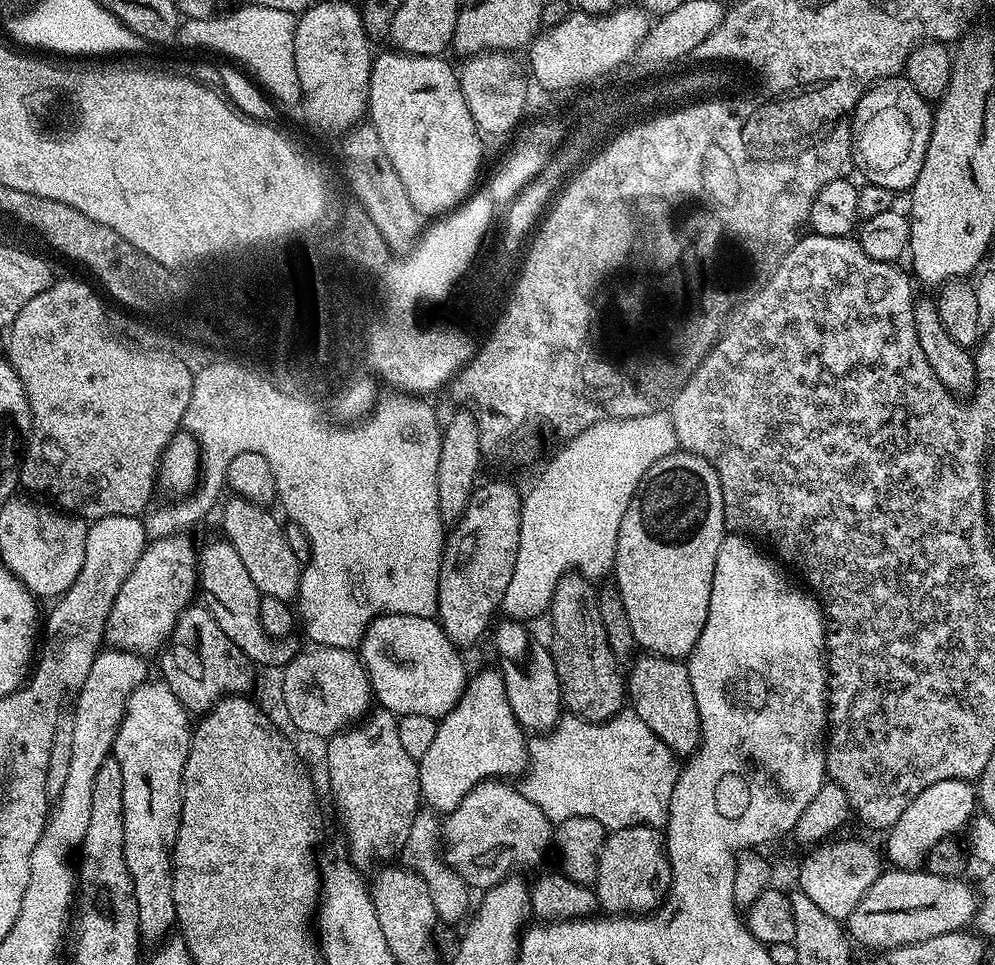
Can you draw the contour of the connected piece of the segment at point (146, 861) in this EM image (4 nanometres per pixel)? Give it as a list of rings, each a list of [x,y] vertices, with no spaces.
[[[149,678],[130,694],[126,714],[112,743],[112,756],[122,770],[124,857],[134,886],[140,934],[145,941],[155,941],[168,934],[163,932],[177,927],[172,893],[172,847],[180,825],[184,767],[194,727],[188,719],[190,713],[178,702],[174,690],[163,679]]]

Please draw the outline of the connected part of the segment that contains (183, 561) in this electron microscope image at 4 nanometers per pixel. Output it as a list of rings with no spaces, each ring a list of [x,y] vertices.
[[[187,534],[153,539],[110,606],[104,639],[111,647],[141,654],[159,653],[168,642],[176,619],[198,592],[198,548]]]

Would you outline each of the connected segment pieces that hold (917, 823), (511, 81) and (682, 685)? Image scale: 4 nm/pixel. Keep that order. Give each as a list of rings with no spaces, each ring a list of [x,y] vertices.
[[[947,780],[946,782],[934,782],[934,786],[926,786],[926,790],[922,790],[922,794],[918,794],[908,803],[906,810],[902,810],[902,814],[898,818],[898,822],[894,822],[891,828],[887,829],[888,836],[888,856],[886,852],[886,860],[888,860],[893,869],[896,870],[916,870],[921,867],[928,859],[928,851],[934,846],[938,846],[938,842],[949,839],[956,831],[963,829],[968,821],[972,819],[978,808],[978,788],[975,783],[966,780]]]
[[[499,50],[479,52],[476,56],[467,57],[461,63],[464,65],[459,65],[462,98],[466,98],[470,118],[474,118],[477,128],[485,137],[504,136],[508,131],[511,133],[525,119],[524,107],[528,104],[530,80],[522,64],[520,69],[516,58],[515,55]]]
[[[640,654],[635,657],[634,663],[631,665],[630,671],[626,676],[626,696],[630,701],[631,711],[638,714],[638,718],[642,718],[642,722],[646,722],[646,726],[650,726],[650,730],[654,730],[654,734],[658,734],[658,738],[662,738],[662,742],[666,742],[666,746],[671,752],[675,752],[677,757],[687,758],[700,746],[700,719],[698,718],[698,702],[694,702],[694,686],[690,686],[690,674],[688,673],[687,663],[680,660],[665,660],[662,656],[654,656],[651,654]]]

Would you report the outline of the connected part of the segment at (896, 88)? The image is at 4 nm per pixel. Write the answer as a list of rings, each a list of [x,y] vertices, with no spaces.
[[[903,75],[888,76],[867,88],[856,103],[856,111],[850,116],[854,152],[858,157],[858,168],[864,171],[863,179],[869,184],[886,186],[893,194],[900,194],[903,188],[904,191],[911,189],[912,183],[918,178],[924,165],[932,133],[933,115],[933,105],[924,100],[922,94],[918,94],[918,90],[914,90],[914,86],[910,86],[910,82]]]

